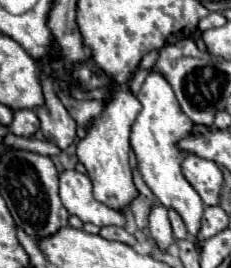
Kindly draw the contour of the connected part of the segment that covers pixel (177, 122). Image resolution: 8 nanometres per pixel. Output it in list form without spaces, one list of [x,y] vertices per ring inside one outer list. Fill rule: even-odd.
[[[151,72],[145,78],[145,84],[141,86],[137,98],[141,102],[141,112],[131,128],[131,146],[137,156],[137,168],[145,180],[145,184],[157,196],[157,200],[163,206],[171,206],[173,210],[179,212],[179,216],[183,218],[183,222],[187,226],[189,236],[195,242],[195,248],[199,250],[201,242],[199,242],[197,234],[201,228],[203,200],[195,192],[195,188],[185,180],[185,176],[181,172],[183,150],[177,148],[177,142],[191,132],[193,124],[191,124],[191,120],[187,120],[187,116],[179,108],[179,102],[175,100],[175,94],[173,94],[171,86],[167,84],[167,80],[157,72]]]

